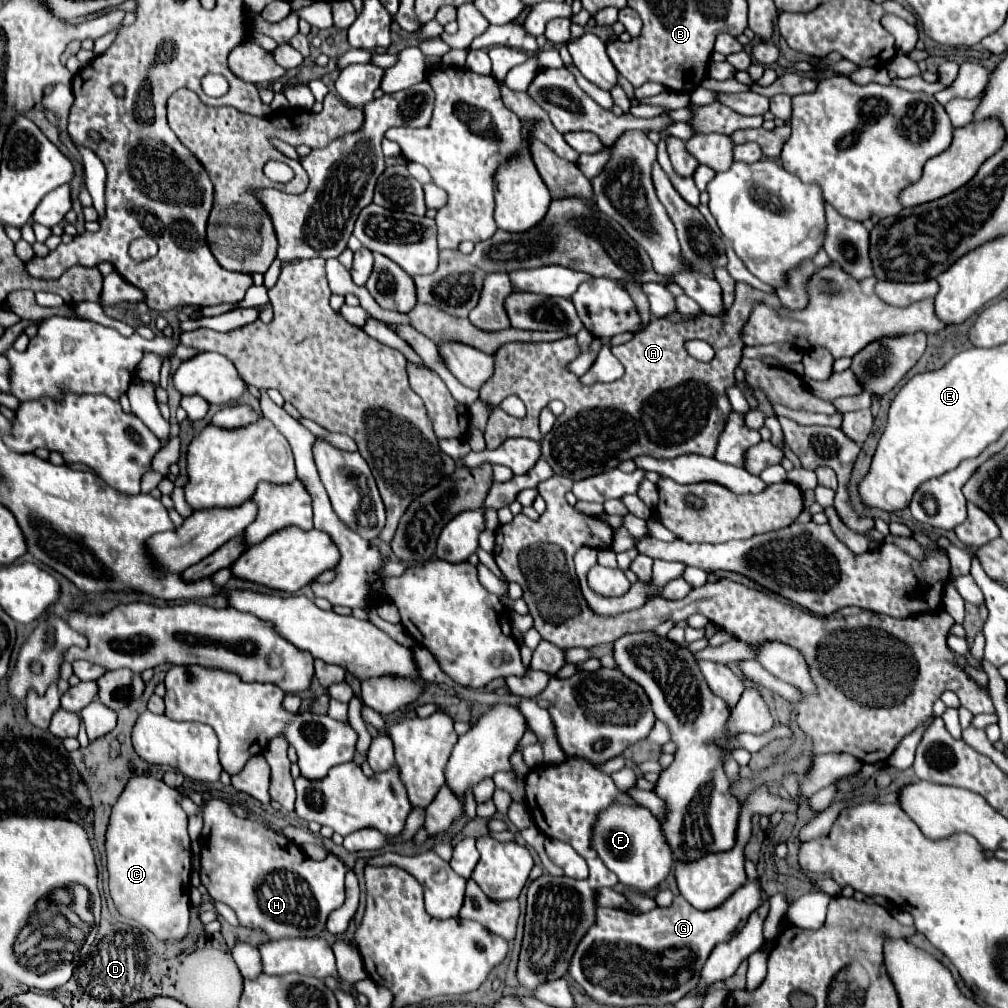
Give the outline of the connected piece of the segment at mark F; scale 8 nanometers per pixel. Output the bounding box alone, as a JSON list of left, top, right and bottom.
[592,803,674,893]

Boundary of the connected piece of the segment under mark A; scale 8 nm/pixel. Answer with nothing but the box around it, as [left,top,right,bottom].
[480,283,782,481]

